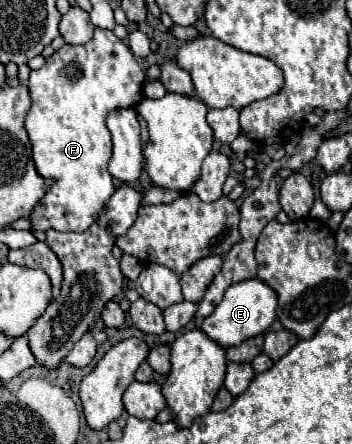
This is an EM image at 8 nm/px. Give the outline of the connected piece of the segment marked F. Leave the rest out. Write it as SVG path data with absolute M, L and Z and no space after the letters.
M96 28L90 42L72 46L64 44L50 58L46 58L40 70L30 72L28 90L32 96L32 106L26 116L26 130L32 144L32 160L36 172L42 178L50 178L52 186L42 196L42 200L30 212L30 230L48 228L60 232L84 232L104 210L104 202L114 194L114 178L108 174L108 160L112 156L112 140L106 128L106 116L116 108L132 108L142 100L144 70L130 48L116 38L110 30Z

